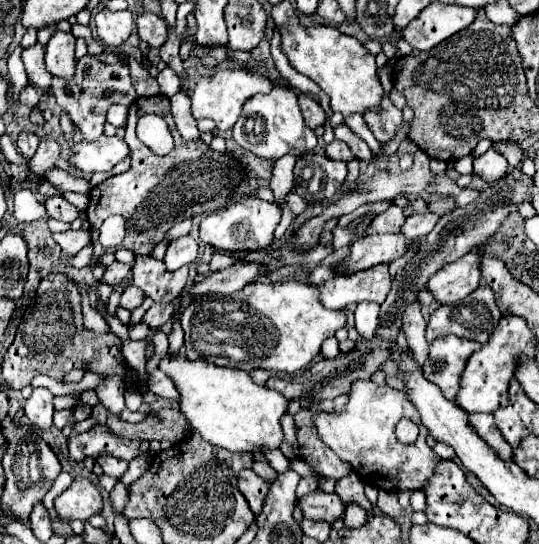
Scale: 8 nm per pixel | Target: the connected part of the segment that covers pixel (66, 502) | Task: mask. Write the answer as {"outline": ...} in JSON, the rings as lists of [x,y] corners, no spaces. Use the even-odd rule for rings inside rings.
{"outline":[[[76,477],[72,485],[56,499],[56,511],[66,519],[86,521],[102,511],[102,495],[92,481],[86,477]]]}

